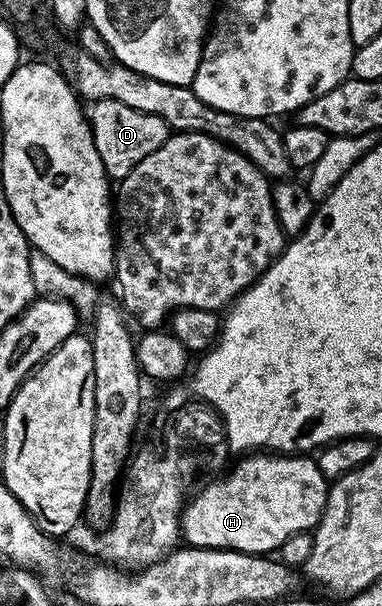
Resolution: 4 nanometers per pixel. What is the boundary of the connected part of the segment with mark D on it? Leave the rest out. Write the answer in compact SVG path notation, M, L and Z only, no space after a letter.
M111 99L92 102L88 118L89 125L93 128L99 159L103 159L105 173L110 179L127 176L140 161L147 159L147 155L151 155L151 151L158 149L171 135L169 124L159 119L159 115L147 115Z

